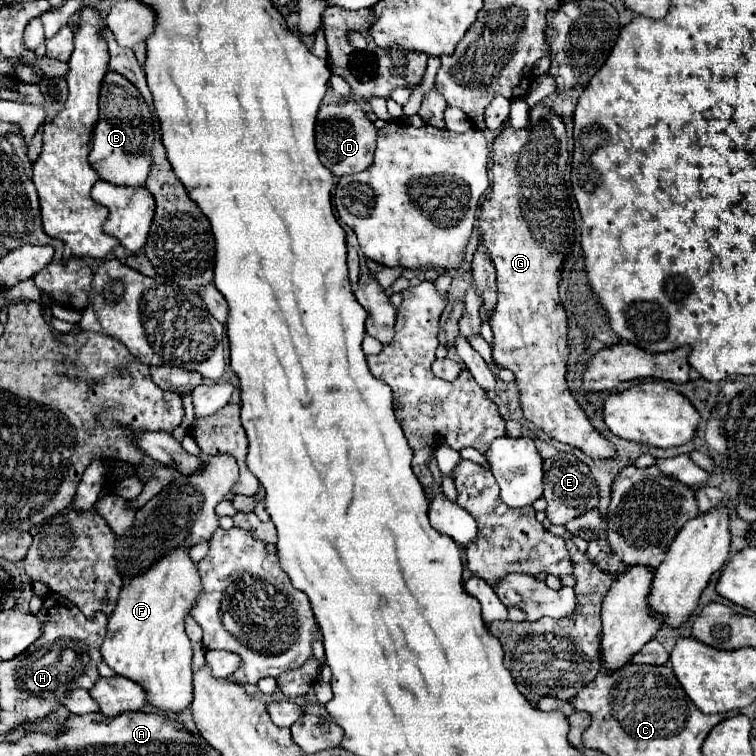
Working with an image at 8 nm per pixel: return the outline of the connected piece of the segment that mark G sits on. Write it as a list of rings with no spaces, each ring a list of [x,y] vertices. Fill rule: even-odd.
[[[537,104],[529,112],[529,126],[523,130],[505,128],[493,142],[491,150],[491,190],[481,206],[477,220],[481,238],[497,270],[497,306],[491,310],[489,324],[493,330],[493,358],[501,368],[509,368],[521,390],[521,408],[529,422],[551,438],[571,444],[593,458],[611,458],[615,454],[609,444],[589,422],[581,406],[575,402],[565,384],[565,364],[569,356],[565,310],[559,304],[559,268],[573,244],[573,212],[567,184],[567,136],[565,122],[545,104]]]

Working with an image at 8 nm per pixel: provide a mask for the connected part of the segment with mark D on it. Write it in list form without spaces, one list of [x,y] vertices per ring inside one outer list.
[[[337,102],[337,104],[323,104],[317,114],[317,150],[321,162],[337,176],[345,174],[357,174],[363,172],[373,162],[375,152],[375,136],[377,128],[373,122],[365,116],[363,108],[357,102]]]

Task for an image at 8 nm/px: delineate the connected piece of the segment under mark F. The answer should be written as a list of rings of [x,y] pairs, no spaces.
[[[173,550],[173,554],[167,554],[161,558],[161,562],[155,562],[145,574],[137,574],[137,578],[129,578],[127,584],[123,584],[119,602],[109,616],[107,636],[101,644],[103,660],[109,664],[109,668],[115,670],[115,674],[125,676],[137,684],[141,684],[147,690],[149,704],[157,706],[159,710],[169,712],[181,712],[189,706],[193,700],[193,686],[191,686],[191,658],[193,658],[193,644],[185,634],[185,616],[193,608],[193,602],[201,596],[201,578],[197,574],[197,562],[191,560],[189,550]]]

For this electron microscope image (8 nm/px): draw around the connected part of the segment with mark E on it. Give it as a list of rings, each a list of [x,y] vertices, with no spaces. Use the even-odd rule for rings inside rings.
[[[557,452],[555,458],[543,462],[543,498],[547,500],[547,518],[551,524],[567,524],[591,508],[597,508],[597,482],[593,482],[589,466],[575,458],[575,454]]]

